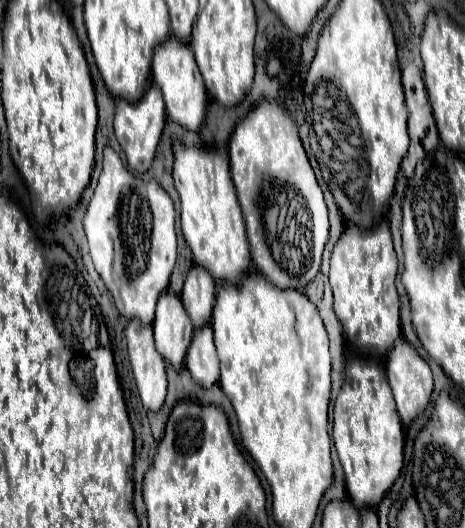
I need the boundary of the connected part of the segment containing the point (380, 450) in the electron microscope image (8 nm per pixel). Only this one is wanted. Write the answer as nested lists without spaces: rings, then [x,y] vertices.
[[[361,356],[347,360],[343,386],[333,410],[333,440],[345,470],[349,498],[357,508],[375,506],[397,480],[403,466],[403,424],[379,362]]]

